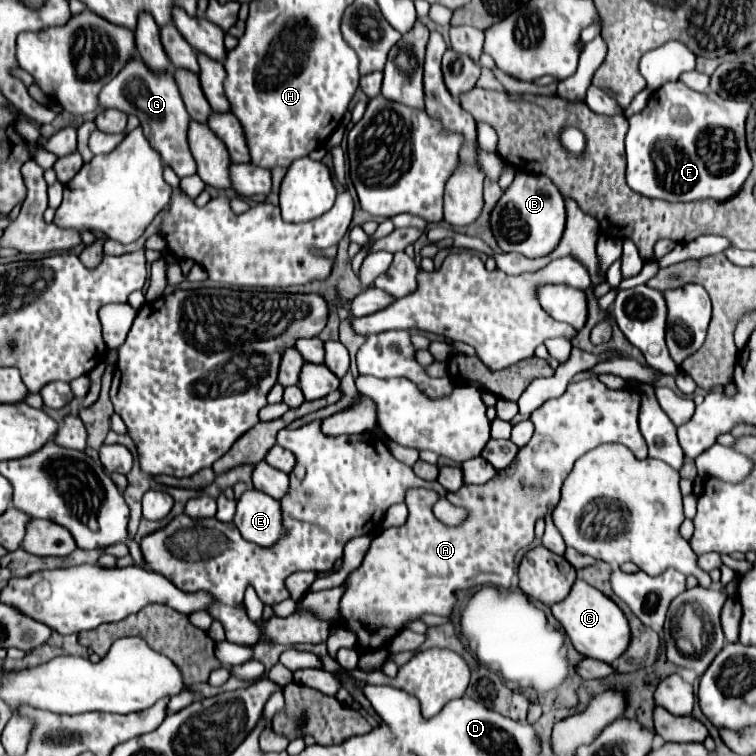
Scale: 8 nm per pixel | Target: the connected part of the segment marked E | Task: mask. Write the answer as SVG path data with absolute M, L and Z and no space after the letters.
M247 490L237 500L233 522L247 542L255 542L261 548L273 548L287 534L281 504L259 490Z

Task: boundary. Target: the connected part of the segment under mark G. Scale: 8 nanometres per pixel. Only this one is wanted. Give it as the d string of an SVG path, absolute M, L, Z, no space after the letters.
M133 58L119 76L115 76L99 94L99 102L103 108L117 108L127 114L135 114L141 122L141 128L153 146L155 152L159 152L161 160L173 168L173 172L179 178L193 176L197 172L195 160L189 150L187 142L187 128L189 128L189 114L183 106L183 98L179 94L179 88L173 80L173 74L151 74L139 58Z

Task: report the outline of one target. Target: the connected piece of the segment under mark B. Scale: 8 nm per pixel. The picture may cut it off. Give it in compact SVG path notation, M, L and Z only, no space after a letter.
M517 172L513 184L503 192L491 214L491 228L503 252L519 252L527 258L547 256L559 246L567 220L565 200L559 188L543 174Z

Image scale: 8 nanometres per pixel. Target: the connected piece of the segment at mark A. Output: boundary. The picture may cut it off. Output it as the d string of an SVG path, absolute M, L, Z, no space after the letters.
M597 376L579 380L579 382L571 382L563 396L547 400L539 410L535 410L531 414L531 422L535 424L535 434L533 434L531 442L519 450L519 456L515 458L515 462L509 468L497 472L497 476L483 486L463 486L457 492L447 492L447 498L451 504L463 506L471 512L469 518L461 526L451 528L451 526L437 522L431 508L439 500L439 494L425 490L425 488L409 490L407 498L405 498L405 504L409 508L407 522L399 528L387 528L377 538L373 538L371 548L363 558L363 564L355 572L351 572L347 578L349 588L345 590L345 594L339 602L339 616L333 622L319 620L313 612L301 610L287 618L273 616L267 622L259 622L261 634L265 634L267 640L271 640L275 644L285 644L285 646L323 644L323 642L327 642L329 632L335 626L345 626L347 630L351 630L355 634L357 648L361 652L379 650L383 646L389 646L389 642L399 632L403 632L411 622L421 620L423 614L451 616L453 608L457 604L457 592L467 592L467 590L471 590L475 586L483 586L483 584L497 586L497 588L509 588L511 580L517 572L515 554L533 542L535 520L539 516L545 516L547 512L551 512L557 506L563 480L573 470L575 460L579 460L583 454L587 454L595 446L611 444L611 442L627 446L639 460L647 458L647 444L645 444L645 440L639 432L639 424L637 424L639 404L641 404L641 398L639 398L639 392L635 386L627 386L623 390L611 390L603 382L599 382Z

